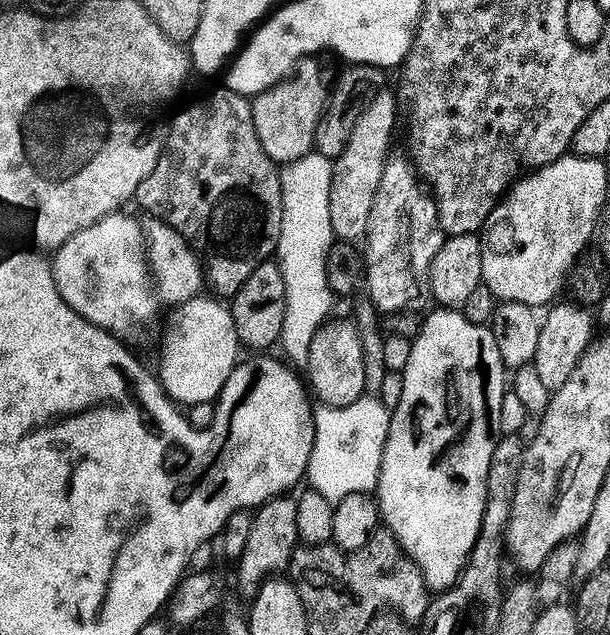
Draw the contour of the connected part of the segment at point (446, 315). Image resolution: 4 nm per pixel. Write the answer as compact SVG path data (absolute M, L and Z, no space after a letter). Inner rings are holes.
M442 306L428 311L423 316L423 324L420 333L411 340L411 353L409 362L402 370L403 389L401 390L401 402L391 412L391 425L387 431L387 440L383 443L383 457L379 463L379 483L377 485L377 503L381 513L382 523L386 531L392 532L396 542L403 547L403 553L407 555L415 565L423 572L423 578L427 581L427 587L431 590L442 590L454 585L456 578L467 564L467 556L473 550L473 546L479 537L483 511L487 501L485 482L489 474L489 458L493 454L495 440L493 433L493 410L498 409L505 391L505 369L503 359L497 350L495 335L492 334L487 324L474 324L464 318L462 311L452 310Z

